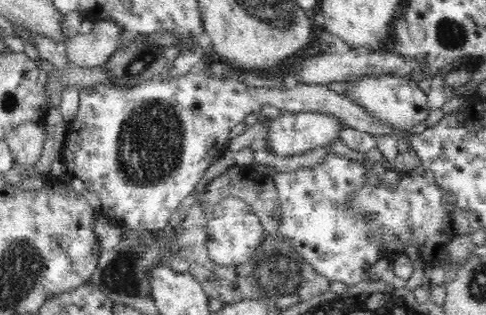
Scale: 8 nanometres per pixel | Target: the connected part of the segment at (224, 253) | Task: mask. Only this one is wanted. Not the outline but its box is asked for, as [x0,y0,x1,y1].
[206,197,263,266]

